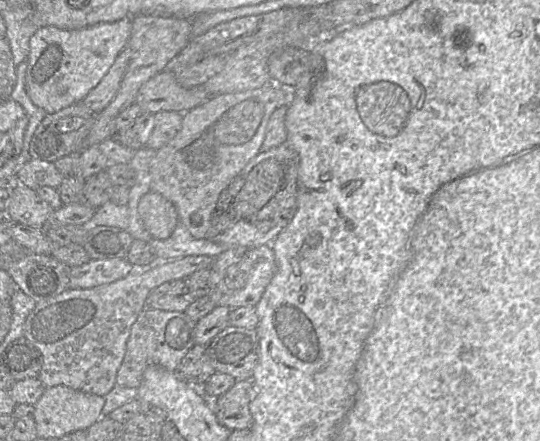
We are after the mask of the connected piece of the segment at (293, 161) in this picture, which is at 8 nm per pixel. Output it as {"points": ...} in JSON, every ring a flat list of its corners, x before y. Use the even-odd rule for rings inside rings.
{"points":[[286,144,260,151,225,188,205,238,228,248,269,246,297,210,298,156]]}

